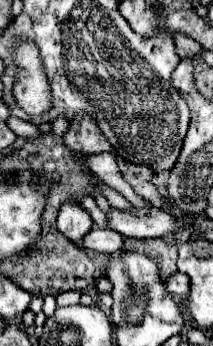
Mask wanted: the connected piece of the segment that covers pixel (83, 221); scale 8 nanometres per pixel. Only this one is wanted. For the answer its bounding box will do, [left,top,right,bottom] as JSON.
[58,204,94,244]

